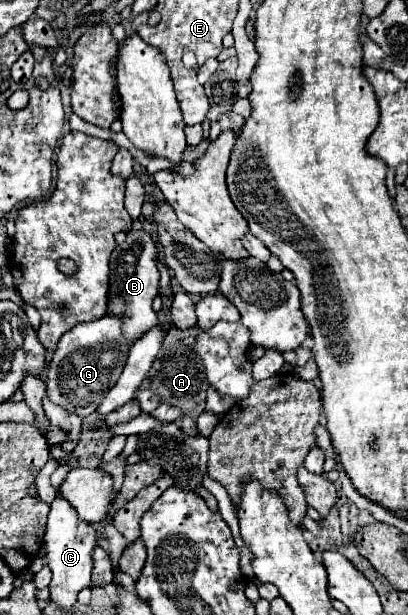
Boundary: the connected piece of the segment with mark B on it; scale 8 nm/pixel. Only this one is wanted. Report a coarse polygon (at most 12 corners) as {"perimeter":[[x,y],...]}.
{"perimeter":[[127,232],[111,254],[107,316],[127,342],[157,314],[155,240]]}

